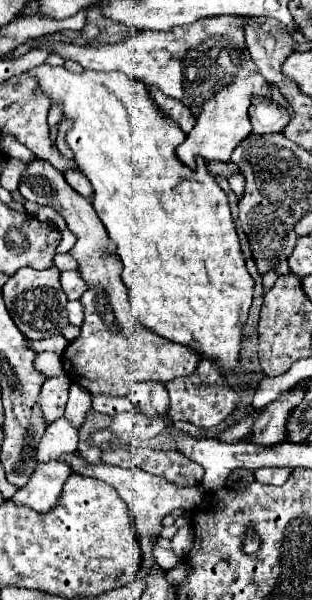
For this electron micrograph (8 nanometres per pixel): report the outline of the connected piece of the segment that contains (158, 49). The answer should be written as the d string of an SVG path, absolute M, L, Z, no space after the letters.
M213 16L195 24L174 26L166 32L141 30L121 44L99 48L55 42L53 52L79 62L85 70L125 72L129 78L155 86L163 94L189 106L197 124L177 148L177 156L187 166L195 166L195 156L227 162L233 150L253 132L249 120L253 96L271 100L271 86L257 72L257 66L249 56L241 16Z

